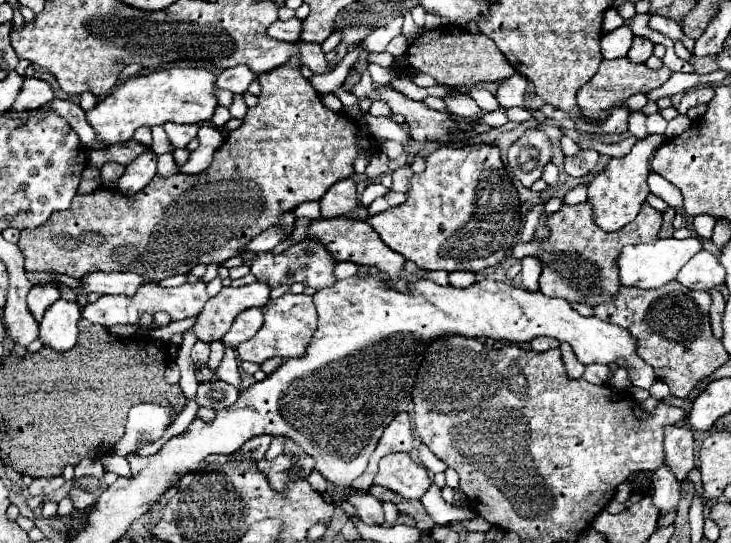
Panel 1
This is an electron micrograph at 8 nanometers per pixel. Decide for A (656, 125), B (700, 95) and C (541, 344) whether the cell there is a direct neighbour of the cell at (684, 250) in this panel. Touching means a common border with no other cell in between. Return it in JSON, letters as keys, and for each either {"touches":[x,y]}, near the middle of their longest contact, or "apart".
{"A":"apart","B":"apart","C":"apart"}

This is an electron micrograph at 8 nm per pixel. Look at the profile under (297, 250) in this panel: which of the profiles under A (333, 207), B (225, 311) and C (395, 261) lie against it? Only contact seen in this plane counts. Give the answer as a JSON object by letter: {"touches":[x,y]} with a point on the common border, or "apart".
{"A":"apart","B":{"touches":[264,282]},"C":{"touches":[322,246]}}

